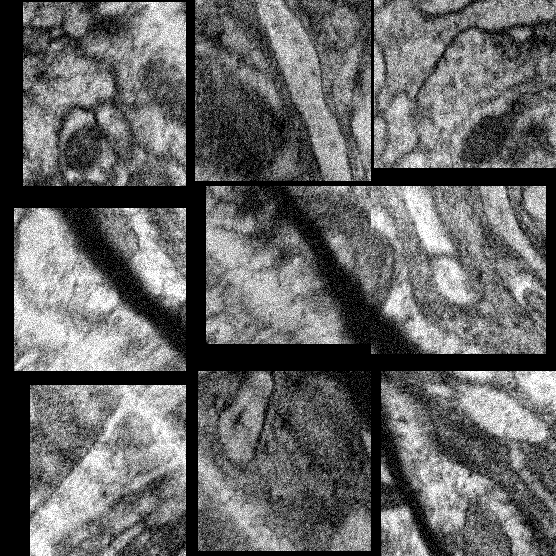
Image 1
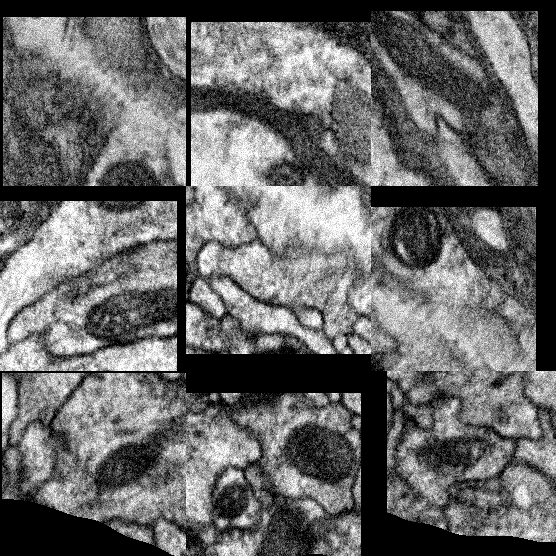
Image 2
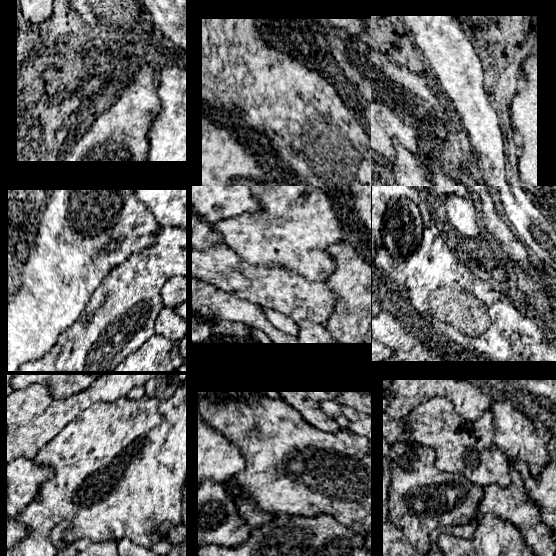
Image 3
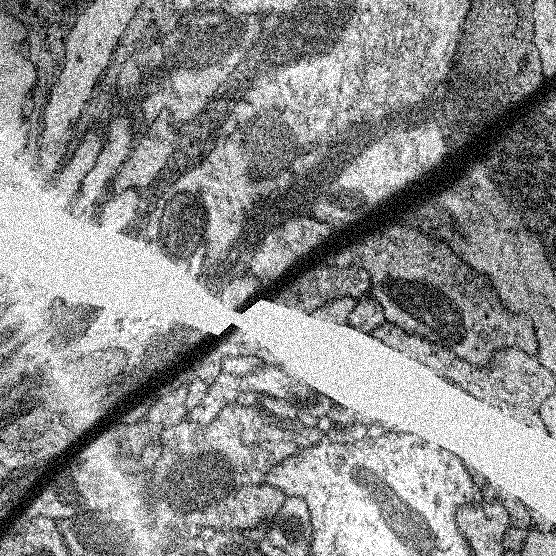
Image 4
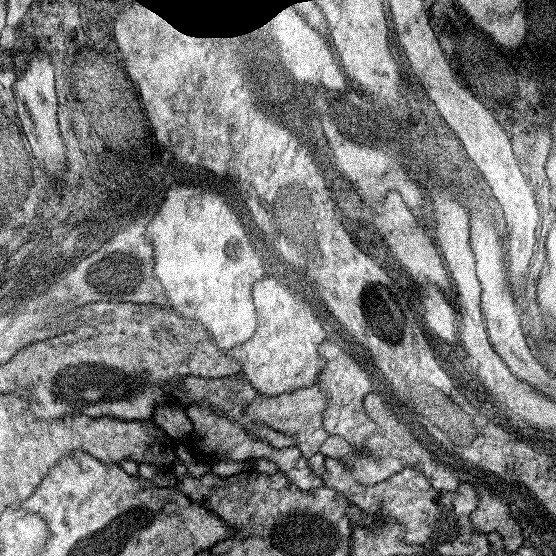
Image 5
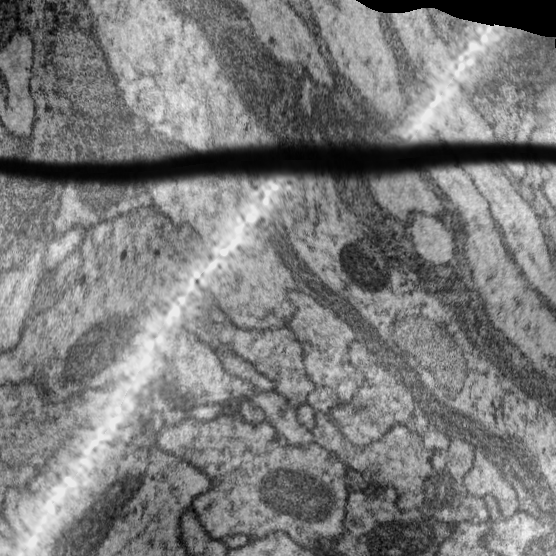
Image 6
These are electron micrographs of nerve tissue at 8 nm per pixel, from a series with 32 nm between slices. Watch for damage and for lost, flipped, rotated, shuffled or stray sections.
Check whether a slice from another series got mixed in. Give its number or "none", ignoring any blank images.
none

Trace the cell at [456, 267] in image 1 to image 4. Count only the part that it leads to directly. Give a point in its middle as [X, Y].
[115, 215]

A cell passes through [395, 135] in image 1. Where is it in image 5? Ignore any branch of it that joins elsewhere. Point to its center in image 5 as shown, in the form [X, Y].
[22, 536]

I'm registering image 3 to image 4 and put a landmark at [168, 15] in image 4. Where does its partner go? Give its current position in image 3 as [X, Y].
[376, 35]

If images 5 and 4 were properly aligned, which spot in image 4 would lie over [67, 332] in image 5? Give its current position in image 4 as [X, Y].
[455, 254]

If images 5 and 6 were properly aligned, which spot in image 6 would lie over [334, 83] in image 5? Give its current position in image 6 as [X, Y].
[322, 78]

